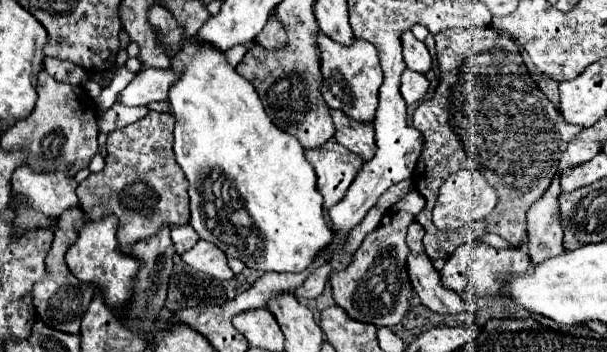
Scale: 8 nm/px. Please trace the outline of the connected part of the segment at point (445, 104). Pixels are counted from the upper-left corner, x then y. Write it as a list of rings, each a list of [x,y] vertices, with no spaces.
[[[455,28],[435,34],[435,46],[437,46],[441,82],[435,90],[435,96],[429,102],[423,102],[413,116],[413,126],[423,134],[423,152],[413,172],[413,182],[419,194],[427,200],[425,208],[417,214],[417,222],[425,228],[425,238],[423,238],[425,252],[431,260],[437,258],[445,260],[463,242],[463,236],[459,232],[441,232],[431,222],[431,210],[435,206],[435,196],[441,184],[445,182],[445,178],[449,178],[451,172],[457,172],[461,168],[485,168],[483,176],[487,178],[487,182],[495,186],[499,196],[497,208],[485,220],[485,230],[505,238],[511,244],[511,248],[519,248],[525,236],[527,210],[533,206],[533,202],[537,202],[537,198],[541,198],[541,194],[545,194],[549,182],[557,174],[557,162],[565,152],[565,146],[583,128],[573,126],[561,118],[559,110],[547,100],[547,96],[531,80],[517,44],[507,34],[501,34],[493,28],[469,28],[469,30]]]

